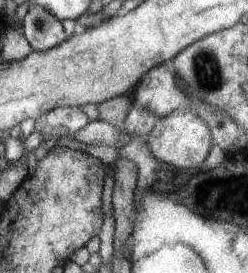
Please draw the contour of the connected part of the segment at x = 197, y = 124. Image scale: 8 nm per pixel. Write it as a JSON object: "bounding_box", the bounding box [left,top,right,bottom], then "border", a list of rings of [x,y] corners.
{"bounding_box":[147,108,213,170],"border":[[[190,108],[174,111],[162,117],[150,134],[147,144],[152,154],[164,164],[173,165],[180,170],[201,167],[213,144],[212,133],[208,125],[205,125],[204,121]]]}

